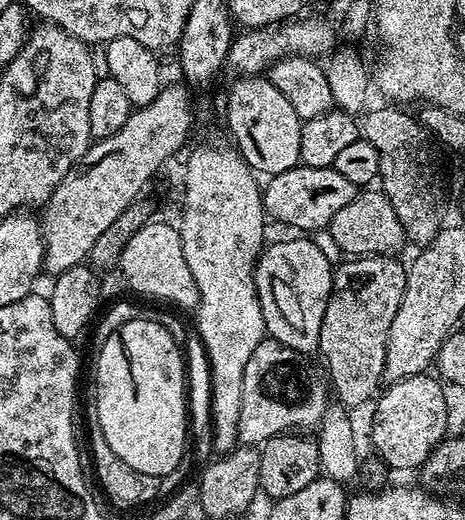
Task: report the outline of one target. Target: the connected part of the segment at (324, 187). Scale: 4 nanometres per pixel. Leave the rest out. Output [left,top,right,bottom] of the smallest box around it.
[262,166,357,234]

